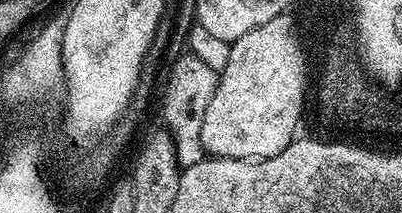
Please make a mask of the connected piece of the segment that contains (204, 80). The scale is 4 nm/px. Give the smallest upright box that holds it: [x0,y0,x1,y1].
[162,52,219,168]

